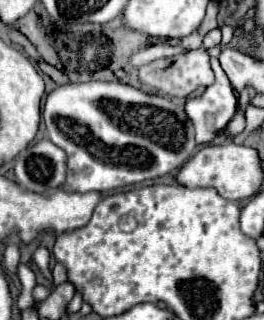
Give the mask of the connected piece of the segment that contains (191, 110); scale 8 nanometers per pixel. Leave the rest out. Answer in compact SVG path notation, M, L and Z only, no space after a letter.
M211 55L211 67L215 71L215 83L207 87L201 97L189 99L185 103L185 113L195 125L195 139L201 147L209 145L237 111L235 89L225 77L225 71L221 69L221 63L215 55Z

